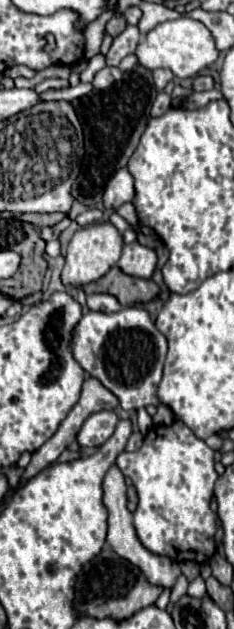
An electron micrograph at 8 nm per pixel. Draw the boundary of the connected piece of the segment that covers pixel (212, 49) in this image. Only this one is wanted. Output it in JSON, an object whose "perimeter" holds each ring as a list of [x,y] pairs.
{"perimeter":[[[182,16],[178,20],[158,24],[152,32],[148,32],[146,38],[138,44],[136,56],[138,62],[148,70],[168,68],[174,72],[176,78],[194,78],[196,74],[200,74],[200,70],[206,70],[210,64],[216,62],[218,50],[210,30],[202,22]]]}

